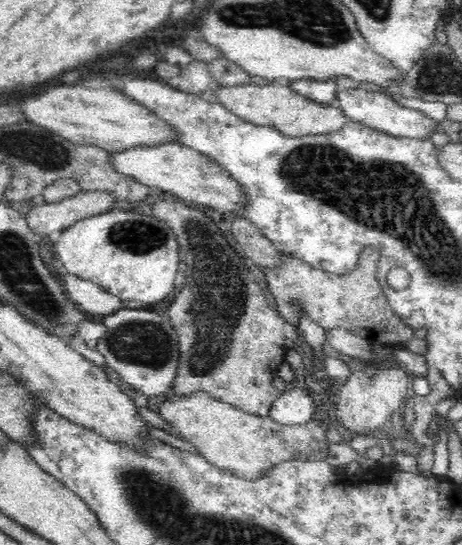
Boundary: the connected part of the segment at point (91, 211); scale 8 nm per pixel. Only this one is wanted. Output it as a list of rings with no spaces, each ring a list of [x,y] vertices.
[[[80,190],[58,203],[44,202],[26,216],[30,229],[44,239],[53,231],[62,232],[81,219],[109,212],[116,203],[112,192]]]

